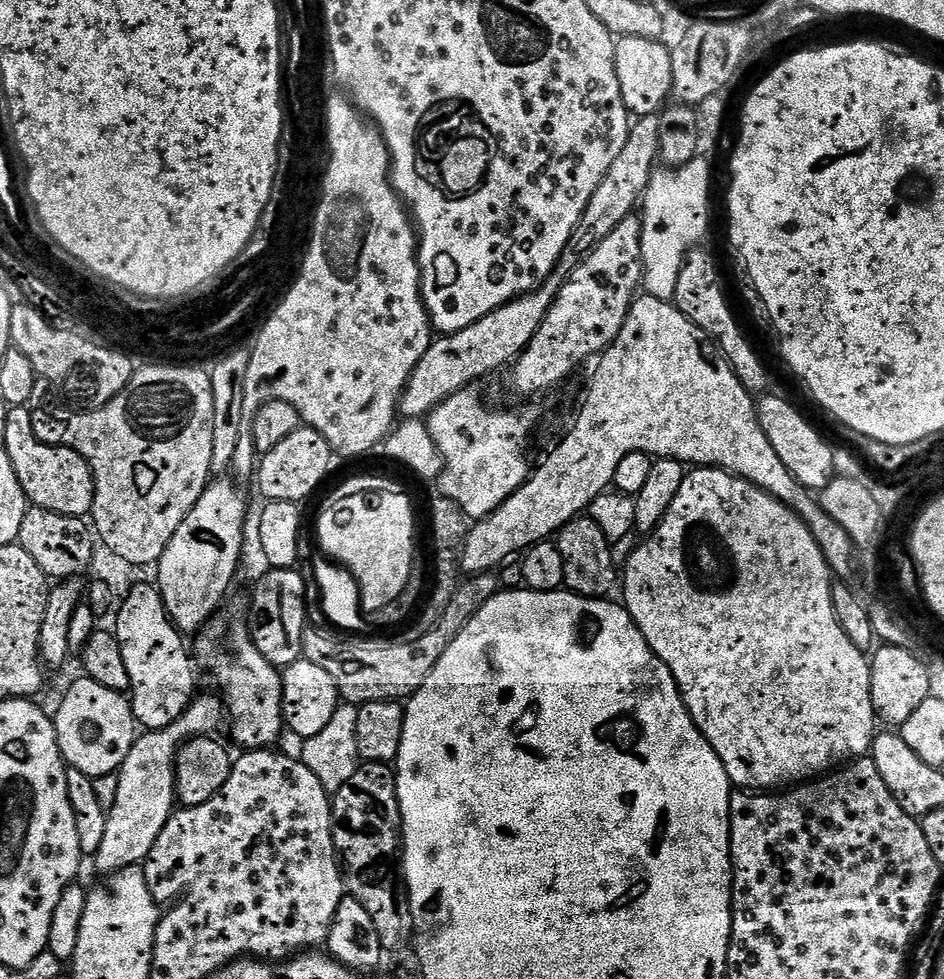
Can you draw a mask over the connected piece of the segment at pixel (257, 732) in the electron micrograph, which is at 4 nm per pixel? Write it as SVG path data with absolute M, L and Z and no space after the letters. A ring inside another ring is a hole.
M243 611L228 612L217 614L200 629L195 637L196 650L194 648L194 656L197 661L199 659L210 671L216 675L216 684L219 695L224 701L227 719L232 720L232 736L241 744L241 749L251 750L253 748L270 748L277 742L280 731L285 731L284 711L282 710L282 672L281 669L275 668L270 662L266 662L266 658L262 658L262 654L258 654L258 646L254 646L254 642L248 633L248 625L246 616Z

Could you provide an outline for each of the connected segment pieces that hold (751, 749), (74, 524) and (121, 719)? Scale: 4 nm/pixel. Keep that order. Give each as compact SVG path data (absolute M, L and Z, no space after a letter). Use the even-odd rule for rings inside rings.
M696 466L685 475L682 486L678 494L674 494L674 502L670 502L670 510L666 510L660 525L653 528L641 540L644 541L629 554L628 561L622 564L623 607L632 615L633 622L654 650L656 657L674 674L680 693L684 696L684 705L688 707L692 720L718 754L729 780L737 789L784 790L789 786L799 786L821 774L831 773L857 758L867 757L871 753L872 742L878 735L878 721L874 702L870 698L870 660L865 653L858 650L858 646L854 646L854 642L850 642L850 638L846 638L846 630L842 630L838 614L834 610L832 568L826 562L814 534L793 508L787 508L781 500L766 494L766 490L742 478L732 476L720 468ZM695 524L716 528L721 542L728 547L728 552L732 555L732 568L736 571L736 581L725 592L703 592L692 581L693 569L690 567L690 556L688 560L688 531Z
M30 506L26 510L26 518L22 518L18 543L22 550L26 550L26 554L30 554L30 558L34 558L34 562L38 562L45 576L56 582L79 577L79 572L87 573L92 567L94 532L78 516L67 516L54 510Z
M87 678L79 679L69 686L60 709L54 712L60 755L68 768L77 768L93 778L119 773L138 735L132 701L123 692L115 692Z

